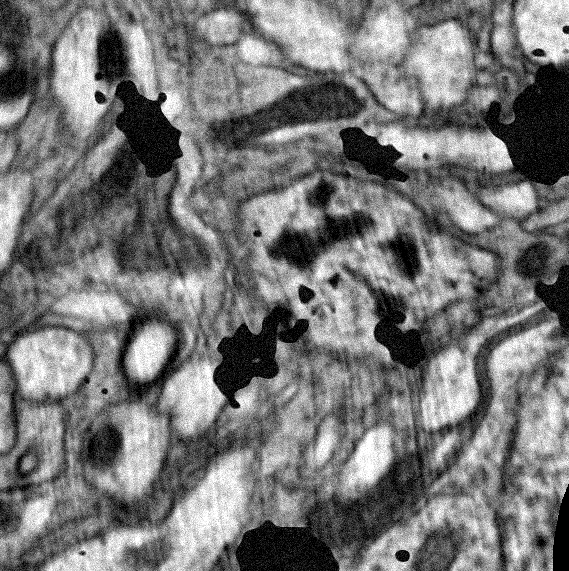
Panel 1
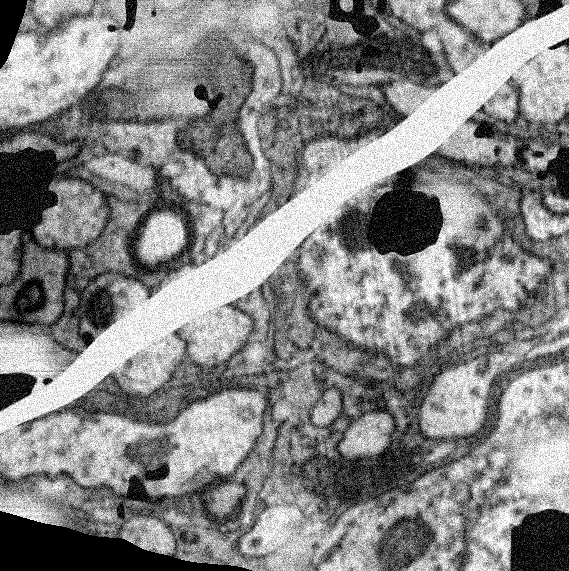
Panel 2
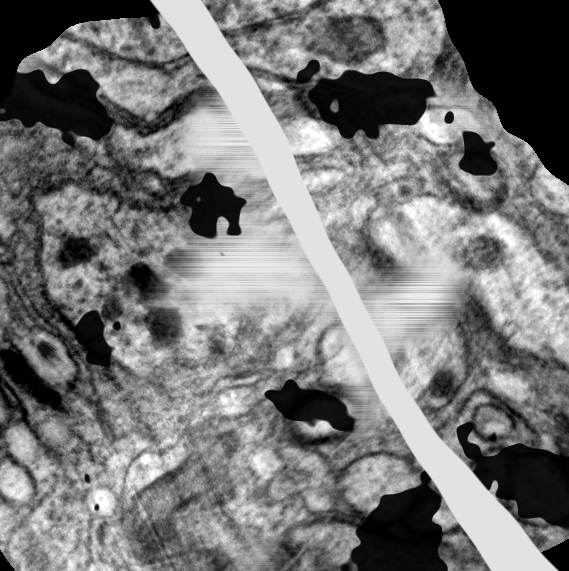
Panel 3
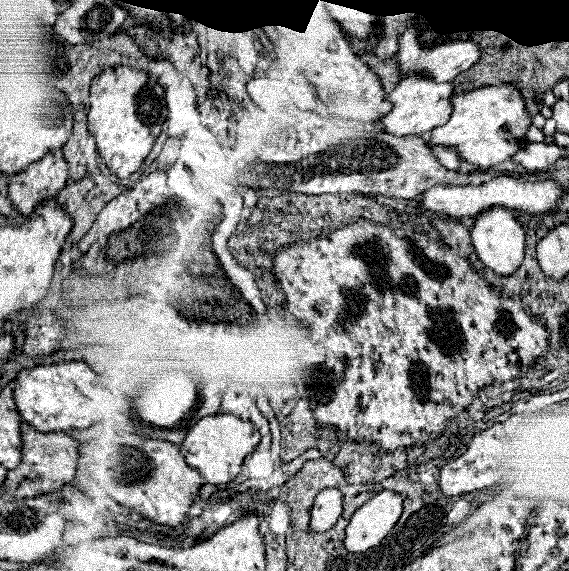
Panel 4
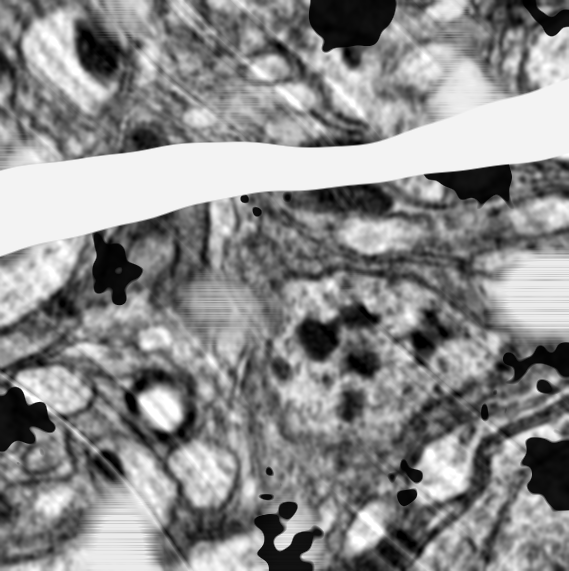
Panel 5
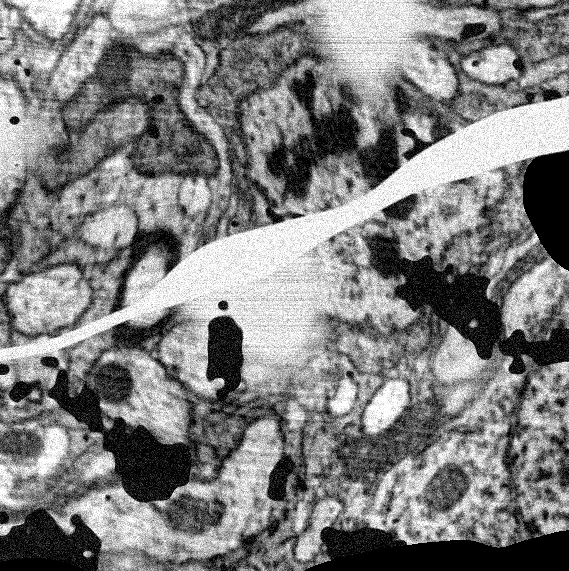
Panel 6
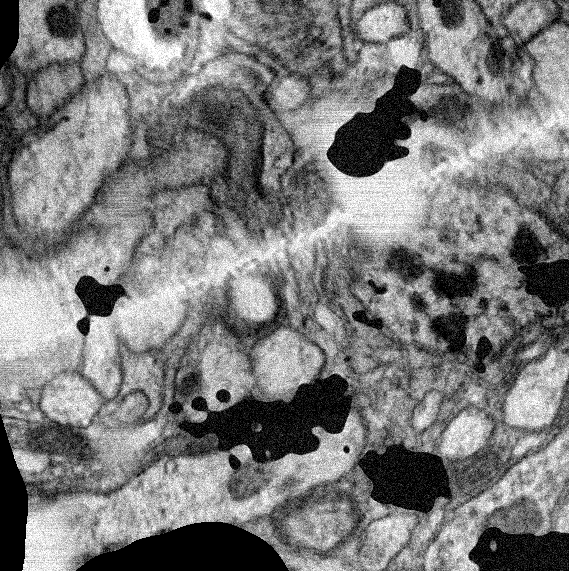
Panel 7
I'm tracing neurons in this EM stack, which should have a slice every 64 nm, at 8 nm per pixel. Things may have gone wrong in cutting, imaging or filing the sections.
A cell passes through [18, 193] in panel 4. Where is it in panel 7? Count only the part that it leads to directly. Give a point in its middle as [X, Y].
[48, 89]

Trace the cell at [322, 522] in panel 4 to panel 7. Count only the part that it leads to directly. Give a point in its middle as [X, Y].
[425, 415]

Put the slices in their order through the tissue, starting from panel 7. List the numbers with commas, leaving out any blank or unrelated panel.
7, 3, 5, 2, 1, 6, 4

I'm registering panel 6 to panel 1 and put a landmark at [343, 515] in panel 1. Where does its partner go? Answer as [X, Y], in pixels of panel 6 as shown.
[369, 443]

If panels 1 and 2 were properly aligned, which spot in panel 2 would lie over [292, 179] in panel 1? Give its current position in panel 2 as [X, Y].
[357, 131]

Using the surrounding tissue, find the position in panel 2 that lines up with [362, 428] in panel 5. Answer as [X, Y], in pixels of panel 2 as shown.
[391, 333]

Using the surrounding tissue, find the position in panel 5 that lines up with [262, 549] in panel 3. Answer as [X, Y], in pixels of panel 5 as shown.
[88, 298]

